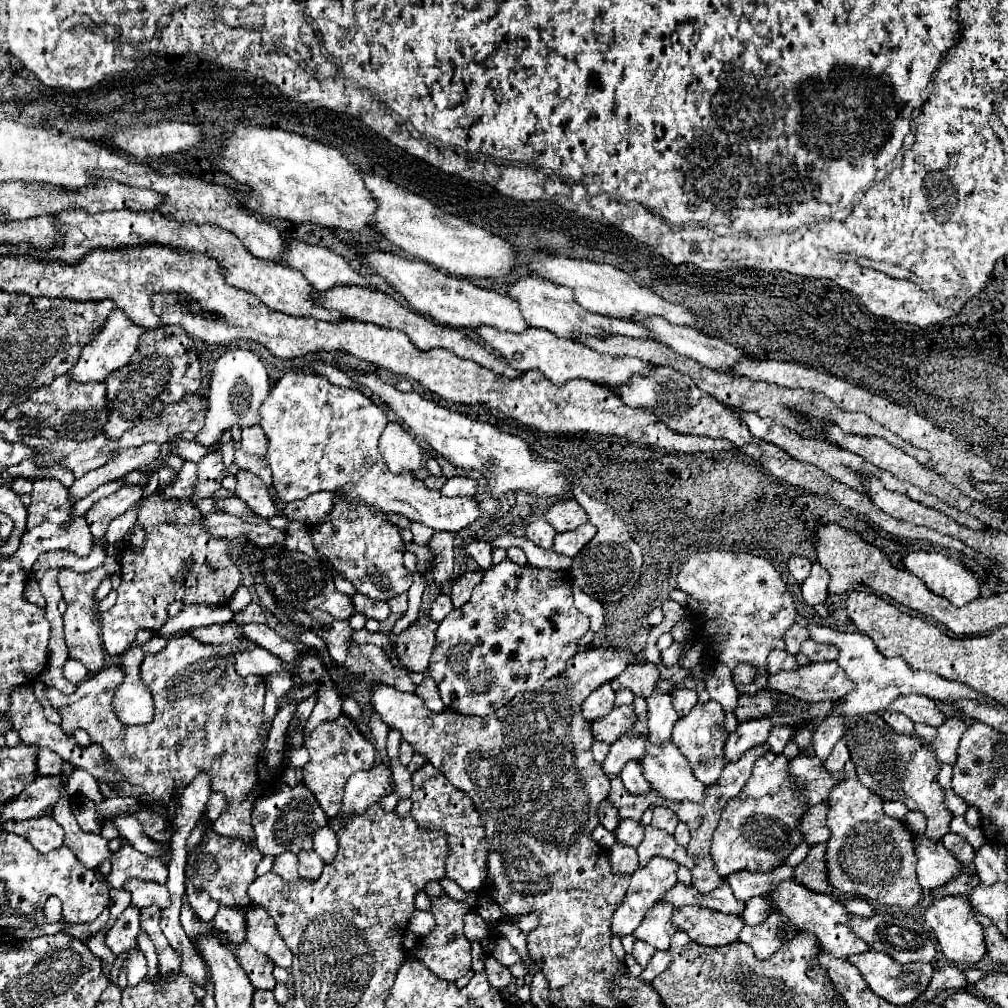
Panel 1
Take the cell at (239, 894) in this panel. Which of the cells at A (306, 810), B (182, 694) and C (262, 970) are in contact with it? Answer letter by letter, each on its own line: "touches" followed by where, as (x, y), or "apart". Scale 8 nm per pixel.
A: touches (257, 848)
B: touches (226, 835)
C: apart

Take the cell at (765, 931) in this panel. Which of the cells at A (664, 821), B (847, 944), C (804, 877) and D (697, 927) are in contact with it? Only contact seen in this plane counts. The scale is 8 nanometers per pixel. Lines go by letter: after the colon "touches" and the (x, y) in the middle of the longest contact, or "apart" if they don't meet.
A: apart
B: touches (787, 917)
C: apart
D: touches (739, 932)

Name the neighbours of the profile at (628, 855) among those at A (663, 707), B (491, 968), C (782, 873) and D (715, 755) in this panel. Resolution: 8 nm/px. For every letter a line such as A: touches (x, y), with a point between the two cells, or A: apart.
A: apart
B: apart
C: apart
D: apart

